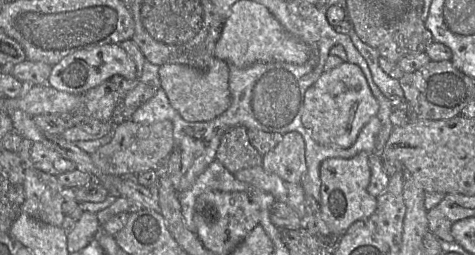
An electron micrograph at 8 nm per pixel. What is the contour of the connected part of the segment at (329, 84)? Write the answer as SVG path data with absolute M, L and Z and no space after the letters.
M343 62L307 89L304 97L302 124L308 134L320 145L334 148L351 147L364 125L379 111L362 69L354 63Z

